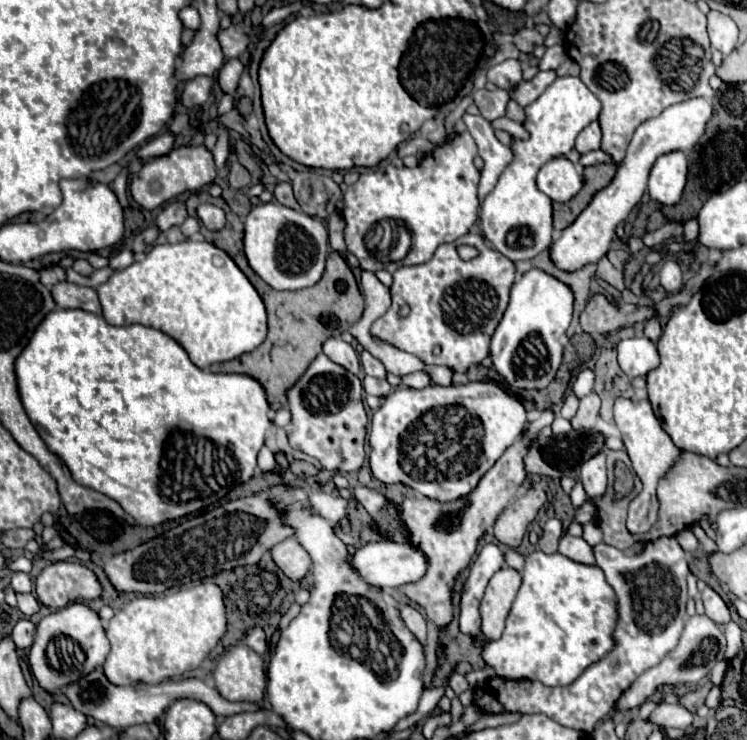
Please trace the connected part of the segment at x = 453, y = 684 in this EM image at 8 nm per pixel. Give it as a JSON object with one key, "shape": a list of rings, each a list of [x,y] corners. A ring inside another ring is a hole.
{"shape":[[[456,672],[451,675],[449,686],[453,689],[457,696],[471,688],[465,678],[465,675]]]}

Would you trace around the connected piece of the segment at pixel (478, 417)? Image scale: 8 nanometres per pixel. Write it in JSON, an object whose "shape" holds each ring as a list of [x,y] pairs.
{"shape":[[[479,381],[459,387],[429,385],[425,389],[395,389],[389,397],[385,397],[383,405],[371,419],[371,471],[383,483],[405,483],[429,499],[453,501],[467,495],[503,455],[503,451],[519,439],[525,421],[527,413],[521,401],[505,393],[495,383]]]}

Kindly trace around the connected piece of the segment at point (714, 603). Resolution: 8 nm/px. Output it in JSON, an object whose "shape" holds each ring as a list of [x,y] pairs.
{"shape":[[[707,587],[707,589],[701,593],[701,601],[703,601],[703,605],[705,605],[705,615],[707,615],[709,619],[713,619],[715,623],[725,625],[727,621],[731,621],[727,603],[725,603],[711,587]]]}

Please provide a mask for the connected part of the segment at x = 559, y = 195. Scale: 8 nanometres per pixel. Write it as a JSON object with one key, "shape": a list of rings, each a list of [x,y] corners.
{"shape":[[[555,157],[541,167],[537,175],[537,185],[553,201],[563,203],[577,195],[583,185],[583,177],[581,171],[567,157]]]}

